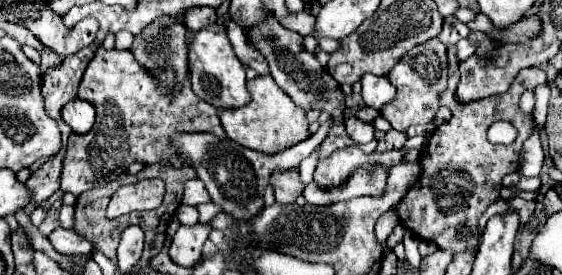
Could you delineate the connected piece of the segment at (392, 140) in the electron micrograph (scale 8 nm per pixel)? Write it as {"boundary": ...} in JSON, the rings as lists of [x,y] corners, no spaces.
{"boundary":[[[391,130],[391,132],[387,132],[387,134],[385,134],[385,138],[383,138],[383,140],[379,140],[379,142],[377,142],[377,150],[375,150],[375,152],[399,150],[399,148],[403,148],[405,140],[407,140],[405,132],[397,132],[397,130]]]}

